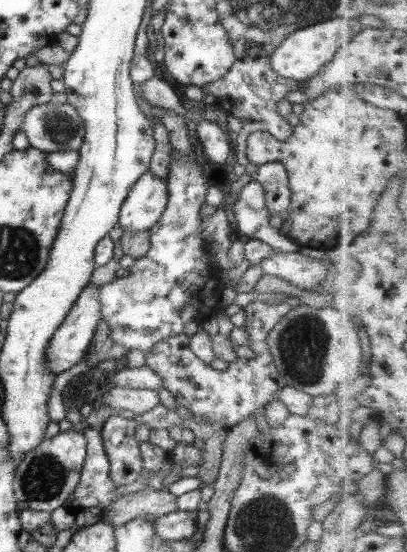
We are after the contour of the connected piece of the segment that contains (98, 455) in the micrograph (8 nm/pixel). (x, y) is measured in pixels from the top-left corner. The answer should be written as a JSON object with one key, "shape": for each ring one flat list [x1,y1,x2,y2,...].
{"shape":[[84,426,83,433,86,454,79,481,62,507,74,511,95,507,103,511,123,496,114,495,116,488,109,480,109,462,101,445,100,431,95,430,95,427]]}

